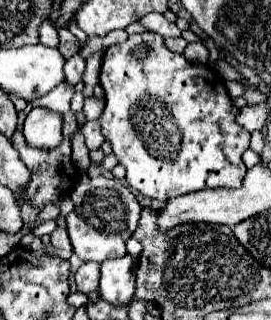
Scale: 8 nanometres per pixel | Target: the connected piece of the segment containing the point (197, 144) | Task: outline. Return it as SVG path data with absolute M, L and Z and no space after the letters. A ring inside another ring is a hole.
M140 33L130 35L124 43L106 49L100 67L100 87L104 89L104 111L100 115L102 135L112 145L114 155L126 169L126 181L130 187L152 199L172 199L184 193L214 189L214 187L240 187L246 165L242 161L244 151L250 147L250 133L236 123L240 113L234 107L224 79L208 65L192 63L184 53L174 53L164 45L160 33ZM146 43L150 53L146 59L136 61L130 49Z

